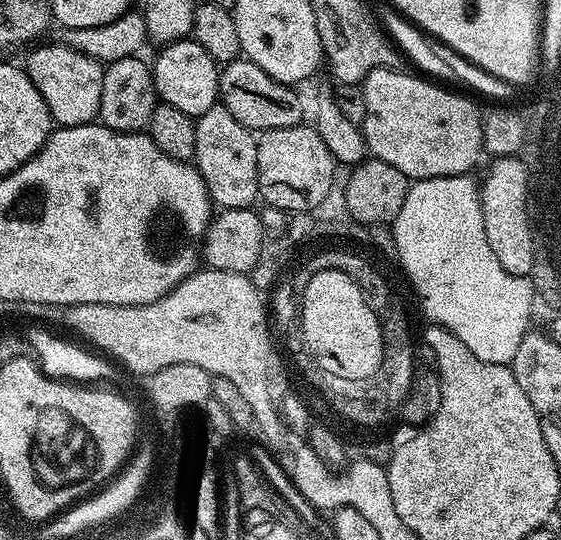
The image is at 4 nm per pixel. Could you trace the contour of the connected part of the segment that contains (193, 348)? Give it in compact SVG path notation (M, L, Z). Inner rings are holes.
M197 269L192 272L190 277L186 277L171 291L166 293L158 301L154 301L150 305L102 305L101 303L79 303L73 307L67 308L63 312L64 319L68 322L68 327L72 331L77 331L81 335L83 342L89 348L95 349L97 352L103 353L109 360L115 361L121 367L129 367L136 375L144 375L150 377L154 373L158 373L162 369L166 369L166 365L198 365L198 369L206 369L206 373L211 376L226 377L229 381L234 381L235 386L246 397L252 399L250 404L253 409L253 417L255 419L255 430L260 430L264 436L262 437L265 444L270 441L278 441L280 438L280 423L277 423L276 415L272 412L272 405L268 400L268 390L264 381L265 359L267 359L267 336L264 330L263 311L260 307L260 299L257 294L261 288L248 275L239 275L238 273L226 273L225 271L213 271L211 269Z

